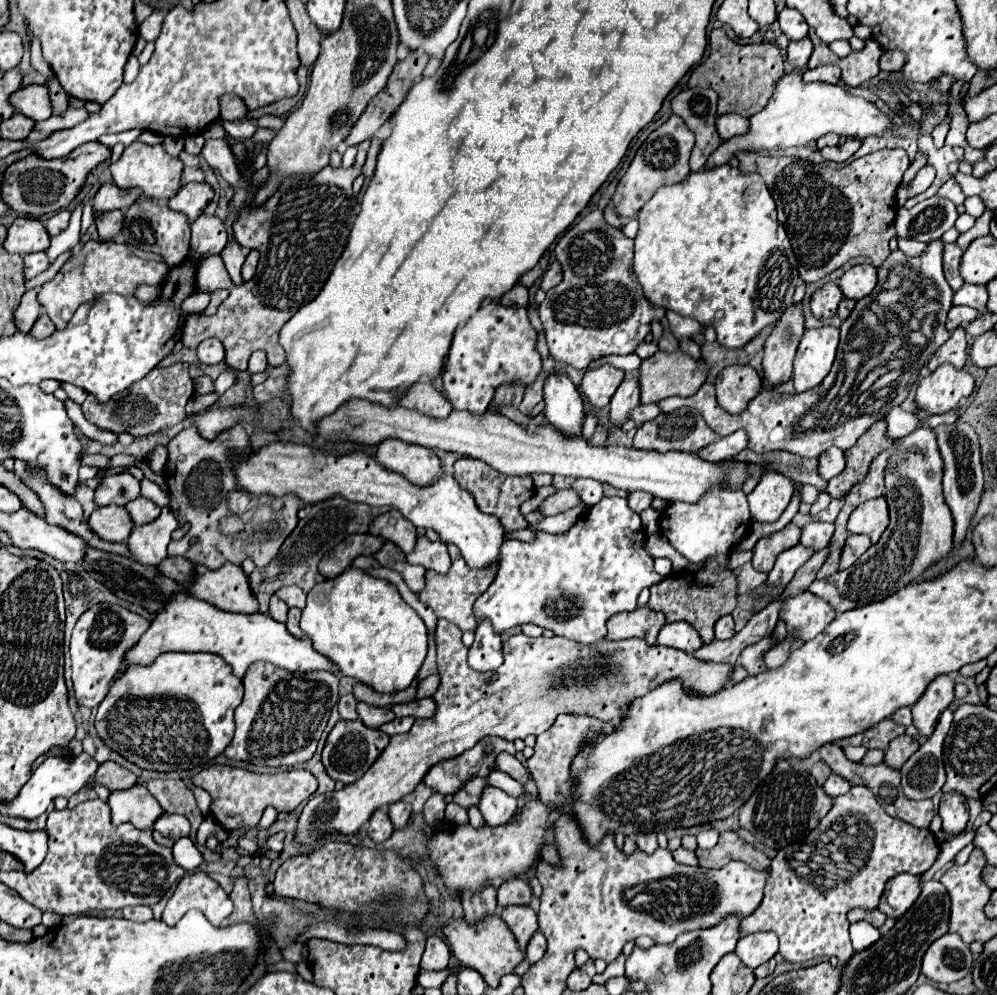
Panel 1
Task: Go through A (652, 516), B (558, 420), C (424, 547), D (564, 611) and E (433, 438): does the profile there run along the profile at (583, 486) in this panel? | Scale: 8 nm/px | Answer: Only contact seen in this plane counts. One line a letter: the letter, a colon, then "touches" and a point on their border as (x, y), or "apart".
A: apart
B: apart
C: apart
D: touches (595, 503)
E: touches (597, 480)

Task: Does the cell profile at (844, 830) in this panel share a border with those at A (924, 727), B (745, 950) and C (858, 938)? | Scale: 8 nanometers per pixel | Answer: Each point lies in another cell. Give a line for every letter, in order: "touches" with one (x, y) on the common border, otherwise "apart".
A: apart
B: touches (765, 930)
C: touches (850, 937)

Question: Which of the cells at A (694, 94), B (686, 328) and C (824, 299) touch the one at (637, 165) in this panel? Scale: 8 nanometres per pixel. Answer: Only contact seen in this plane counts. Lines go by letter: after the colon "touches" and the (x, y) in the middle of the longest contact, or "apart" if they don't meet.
A: touches (693, 136)
B: apart
C: apart

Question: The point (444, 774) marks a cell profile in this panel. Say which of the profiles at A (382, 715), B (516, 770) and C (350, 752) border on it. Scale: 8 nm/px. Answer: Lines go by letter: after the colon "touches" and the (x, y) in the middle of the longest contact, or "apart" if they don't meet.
A: apart
B: touches (498, 753)
C: apart

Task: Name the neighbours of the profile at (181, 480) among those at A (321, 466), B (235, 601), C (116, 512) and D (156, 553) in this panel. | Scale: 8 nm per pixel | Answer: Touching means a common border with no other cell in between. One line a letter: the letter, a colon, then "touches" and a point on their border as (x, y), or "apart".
A: touches (231, 465)
B: touches (218, 567)
C: apart
D: touches (174, 515)

